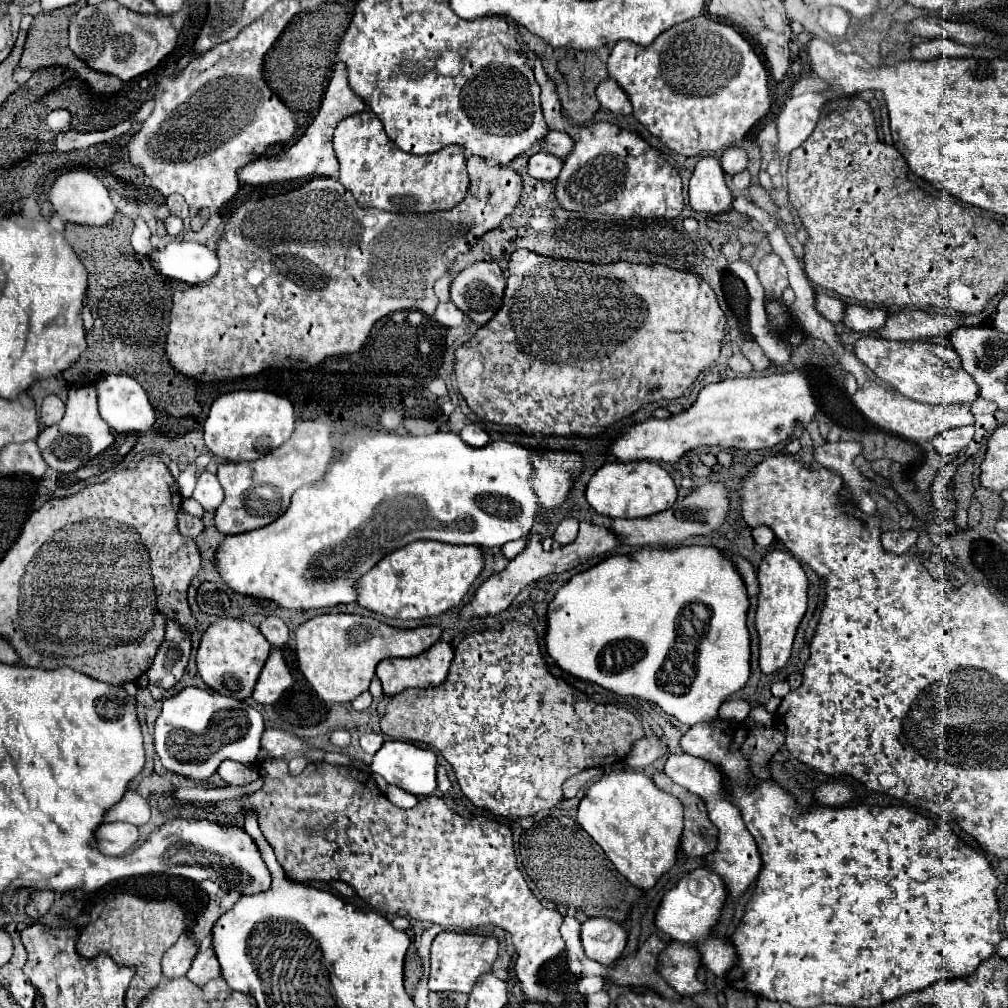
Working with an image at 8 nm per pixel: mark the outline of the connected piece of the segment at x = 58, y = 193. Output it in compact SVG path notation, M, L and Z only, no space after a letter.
M76 169L76 171L68 171L68 173L60 175L50 189L50 203L54 205L56 213L64 221L78 223L78 225L90 225L90 227L110 225L118 213L114 201L108 195L108 189L102 185L102 181L84 169Z

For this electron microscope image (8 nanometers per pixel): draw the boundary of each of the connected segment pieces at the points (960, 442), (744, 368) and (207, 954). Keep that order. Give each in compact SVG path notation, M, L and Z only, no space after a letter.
M958 427L958 429L950 429L950 431L944 431L940 435L936 435L932 439L932 445L942 453L942 455L952 455L952 453L958 453L962 451L974 437L974 427Z
M738 351L738 353L734 353L732 357L730 357L730 369L738 375L738 377L746 377L746 375L750 375L752 373L752 365L750 365L750 361Z
M206 949L206 951L196 953L196 957L194 957L194 961L192 961L192 967L190 967L190 971L186 973L186 977L188 977L194 985L206 985L208 981L216 979L218 975L220 975L218 959L214 957L214 951L212 951L212 949Z

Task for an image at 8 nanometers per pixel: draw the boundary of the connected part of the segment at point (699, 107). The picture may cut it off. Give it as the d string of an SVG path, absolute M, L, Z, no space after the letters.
M704 15L670 27L670 31L658 35L648 47L618 41L608 57L608 75L630 97L634 117L668 149L686 157L704 157L732 147L770 109L768 71L750 43L734 27Z

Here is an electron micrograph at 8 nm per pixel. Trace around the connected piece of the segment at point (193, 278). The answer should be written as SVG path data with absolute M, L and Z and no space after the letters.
M172 241L164 251L154 251L150 259L154 269L164 277L178 279L190 285L212 279L220 269L216 249L190 241Z

